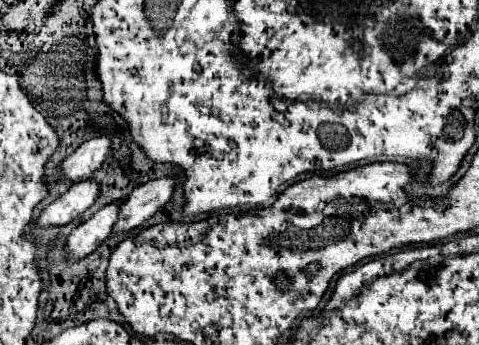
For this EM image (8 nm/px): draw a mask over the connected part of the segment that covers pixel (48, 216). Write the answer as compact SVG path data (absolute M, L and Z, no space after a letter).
M82 179L76 181L62 197L58 197L54 203L50 203L38 217L40 225L66 225L78 215L82 215L86 209L90 209L98 195L100 185L94 179Z

